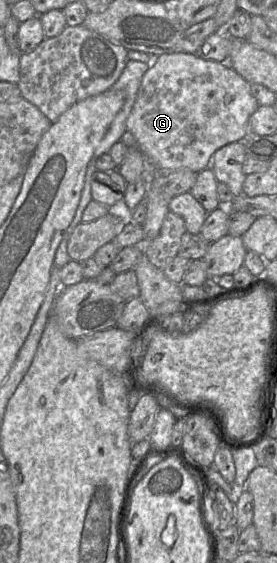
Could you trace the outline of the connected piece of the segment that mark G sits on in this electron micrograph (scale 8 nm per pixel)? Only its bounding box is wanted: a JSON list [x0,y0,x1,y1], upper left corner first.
[126,52,259,172]

